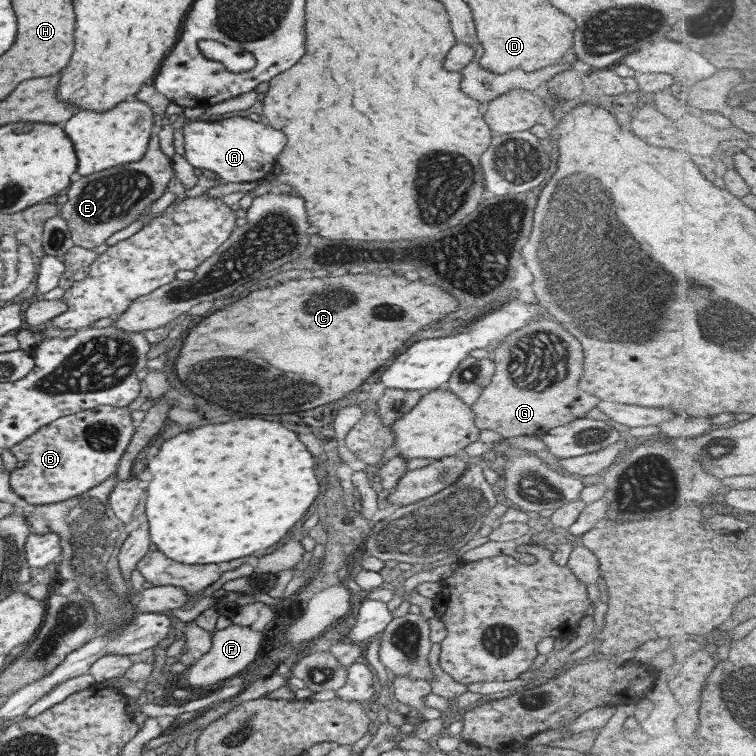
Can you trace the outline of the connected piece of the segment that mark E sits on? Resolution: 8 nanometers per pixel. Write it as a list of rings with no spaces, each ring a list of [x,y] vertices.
[[[154,131],[139,160],[118,164],[71,182],[67,188],[67,200],[65,204],[58,206],[58,214],[67,225],[72,243],[86,249],[103,244],[114,232],[137,220],[145,208],[159,199],[166,191],[167,182],[172,176],[170,158],[160,151],[158,136]]]

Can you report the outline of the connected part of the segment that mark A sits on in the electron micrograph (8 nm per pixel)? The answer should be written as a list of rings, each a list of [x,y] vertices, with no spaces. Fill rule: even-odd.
[[[233,116],[219,121],[190,121],[182,128],[185,160],[192,168],[205,168],[219,176],[222,182],[253,182],[266,178],[272,172],[277,155],[285,146],[285,136],[265,124],[261,118]]]

